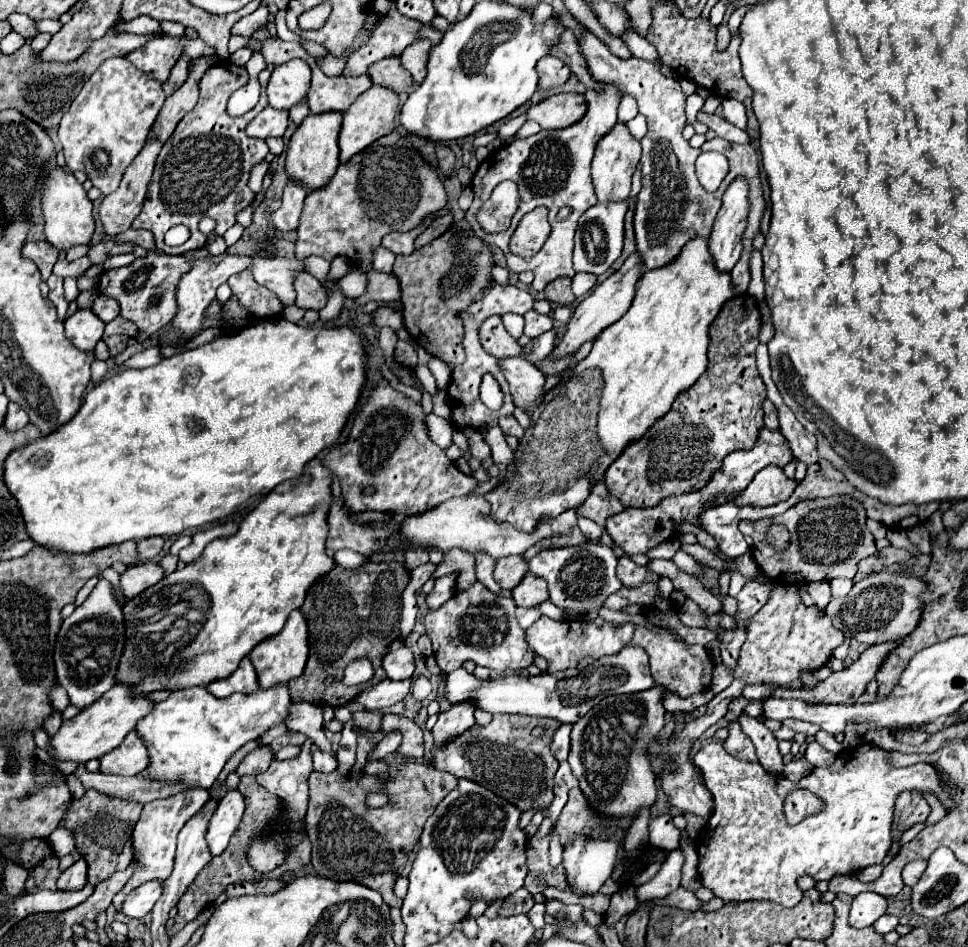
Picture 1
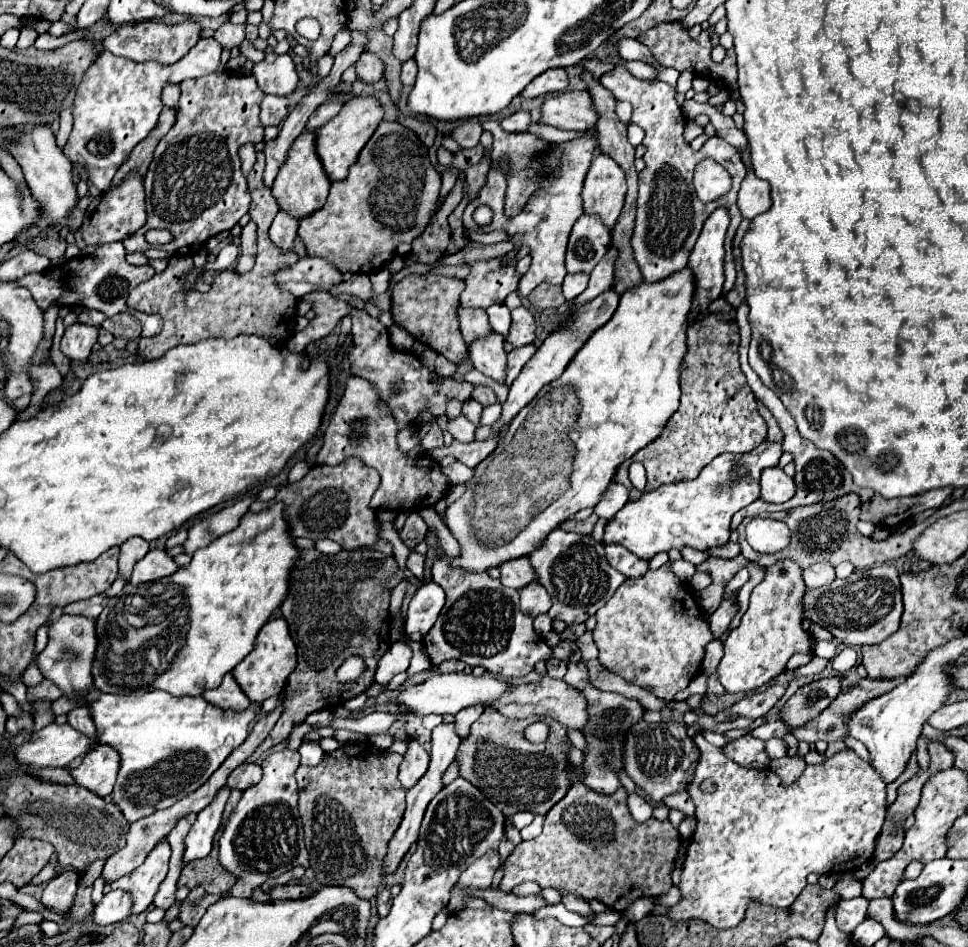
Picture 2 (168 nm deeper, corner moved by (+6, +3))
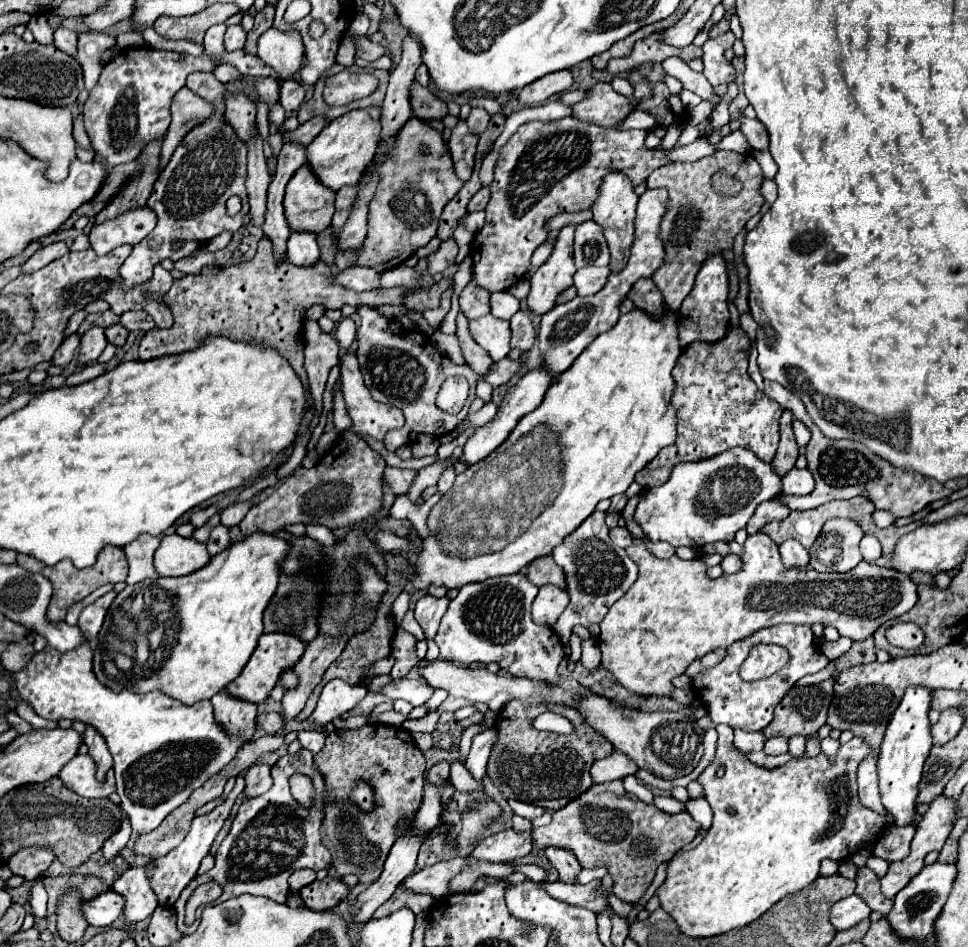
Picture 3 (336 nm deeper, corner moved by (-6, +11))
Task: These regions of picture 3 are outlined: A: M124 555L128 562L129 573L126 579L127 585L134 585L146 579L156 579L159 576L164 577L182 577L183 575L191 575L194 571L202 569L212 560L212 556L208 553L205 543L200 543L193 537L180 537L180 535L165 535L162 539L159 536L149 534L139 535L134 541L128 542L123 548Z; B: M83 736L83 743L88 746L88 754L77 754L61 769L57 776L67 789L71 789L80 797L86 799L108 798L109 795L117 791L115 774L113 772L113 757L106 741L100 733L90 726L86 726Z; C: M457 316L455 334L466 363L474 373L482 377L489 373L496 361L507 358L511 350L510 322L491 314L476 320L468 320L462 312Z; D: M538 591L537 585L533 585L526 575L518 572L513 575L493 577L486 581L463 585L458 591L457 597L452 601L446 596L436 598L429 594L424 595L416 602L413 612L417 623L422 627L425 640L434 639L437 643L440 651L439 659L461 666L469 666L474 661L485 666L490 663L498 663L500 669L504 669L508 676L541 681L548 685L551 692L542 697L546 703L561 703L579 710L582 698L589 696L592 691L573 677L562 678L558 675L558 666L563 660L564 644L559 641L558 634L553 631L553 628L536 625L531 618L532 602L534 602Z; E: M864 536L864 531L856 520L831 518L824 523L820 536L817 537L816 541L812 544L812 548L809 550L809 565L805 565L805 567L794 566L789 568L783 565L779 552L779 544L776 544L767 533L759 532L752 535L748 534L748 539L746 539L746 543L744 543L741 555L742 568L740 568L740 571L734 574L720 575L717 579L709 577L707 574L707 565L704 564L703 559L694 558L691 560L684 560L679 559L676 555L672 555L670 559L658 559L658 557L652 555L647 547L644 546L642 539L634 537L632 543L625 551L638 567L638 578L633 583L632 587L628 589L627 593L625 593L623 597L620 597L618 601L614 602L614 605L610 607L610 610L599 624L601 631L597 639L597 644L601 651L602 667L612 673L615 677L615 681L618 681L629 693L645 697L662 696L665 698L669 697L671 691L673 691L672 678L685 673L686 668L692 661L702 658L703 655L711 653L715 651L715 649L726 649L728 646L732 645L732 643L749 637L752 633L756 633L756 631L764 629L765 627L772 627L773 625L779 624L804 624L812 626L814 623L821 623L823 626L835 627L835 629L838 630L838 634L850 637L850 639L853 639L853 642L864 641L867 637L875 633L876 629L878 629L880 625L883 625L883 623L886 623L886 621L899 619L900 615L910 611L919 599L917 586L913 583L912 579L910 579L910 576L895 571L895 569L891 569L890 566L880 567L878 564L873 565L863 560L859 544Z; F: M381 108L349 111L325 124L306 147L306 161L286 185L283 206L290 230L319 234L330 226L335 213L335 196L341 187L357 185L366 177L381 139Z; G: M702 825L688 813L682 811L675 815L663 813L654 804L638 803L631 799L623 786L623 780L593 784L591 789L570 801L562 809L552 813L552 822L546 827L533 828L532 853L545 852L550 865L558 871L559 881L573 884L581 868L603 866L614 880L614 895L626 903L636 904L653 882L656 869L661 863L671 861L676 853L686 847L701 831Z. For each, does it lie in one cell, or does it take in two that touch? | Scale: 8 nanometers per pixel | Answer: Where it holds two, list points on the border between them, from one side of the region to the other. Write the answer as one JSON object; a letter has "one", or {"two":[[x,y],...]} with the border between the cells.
{"A":{"two":[[161,539],[152,558],[153,566],[159,575]]},"B":{"two":[[89,753],[96,768],[94,775],[99,780],[103,781],[106,774],[112,770]]},"C":{"two":[[469,320],[468,329],[470,336],[494,362]]},"D":{"two":[[450,601],[441,616],[434,638]]},"E":{"two":[[862,559],[856,566],[845,572],[819,572],[808,565]]},"F":{"two":[[304,164],[308,166],[319,182],[335,192]]},"G":{"two":[[545,851],[549,846],[567,848],[575,856],[581,867]]}}

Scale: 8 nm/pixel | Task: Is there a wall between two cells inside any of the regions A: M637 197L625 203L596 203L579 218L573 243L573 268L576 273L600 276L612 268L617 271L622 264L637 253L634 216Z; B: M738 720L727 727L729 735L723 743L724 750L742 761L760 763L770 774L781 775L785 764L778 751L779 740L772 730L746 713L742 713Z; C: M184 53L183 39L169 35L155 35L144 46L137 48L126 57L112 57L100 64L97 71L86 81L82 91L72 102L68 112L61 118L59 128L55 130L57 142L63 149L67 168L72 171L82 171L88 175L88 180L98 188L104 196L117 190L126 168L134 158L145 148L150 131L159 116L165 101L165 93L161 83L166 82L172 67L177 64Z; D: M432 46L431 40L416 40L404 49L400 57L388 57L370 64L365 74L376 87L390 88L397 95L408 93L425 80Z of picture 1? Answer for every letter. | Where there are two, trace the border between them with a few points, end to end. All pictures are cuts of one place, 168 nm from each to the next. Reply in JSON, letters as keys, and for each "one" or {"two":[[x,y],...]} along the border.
{"A":{"two":[[629,201],[624,214],[622,249],[618,257],[611,264],[611,267]]},"B":{"two":[[739,721],[739,726],[753,744],[759,762]]},"C":{"two":[[124,57],[142,70],[160,83]]},"D":{"two":[[399,57],[399,63],[411,76],[414,85]]}}

